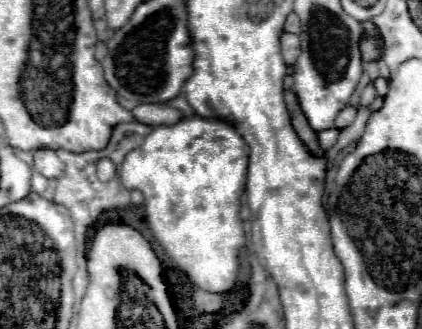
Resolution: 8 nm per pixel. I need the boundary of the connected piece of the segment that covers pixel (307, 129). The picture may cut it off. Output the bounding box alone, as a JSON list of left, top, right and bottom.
[286,91,320,155]

